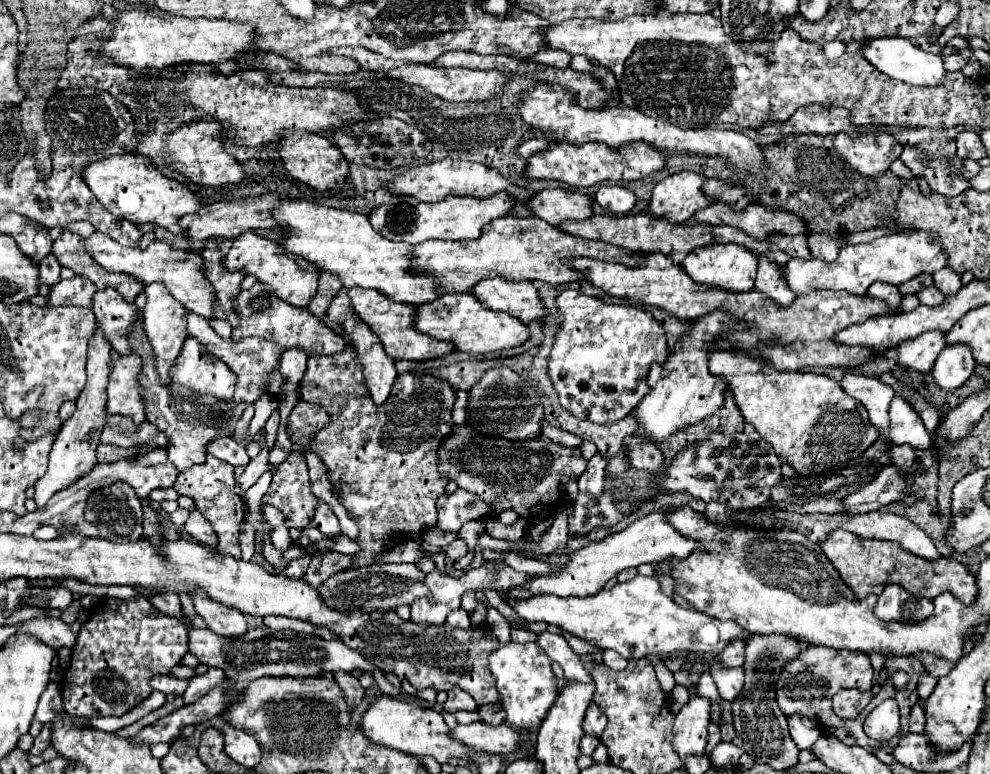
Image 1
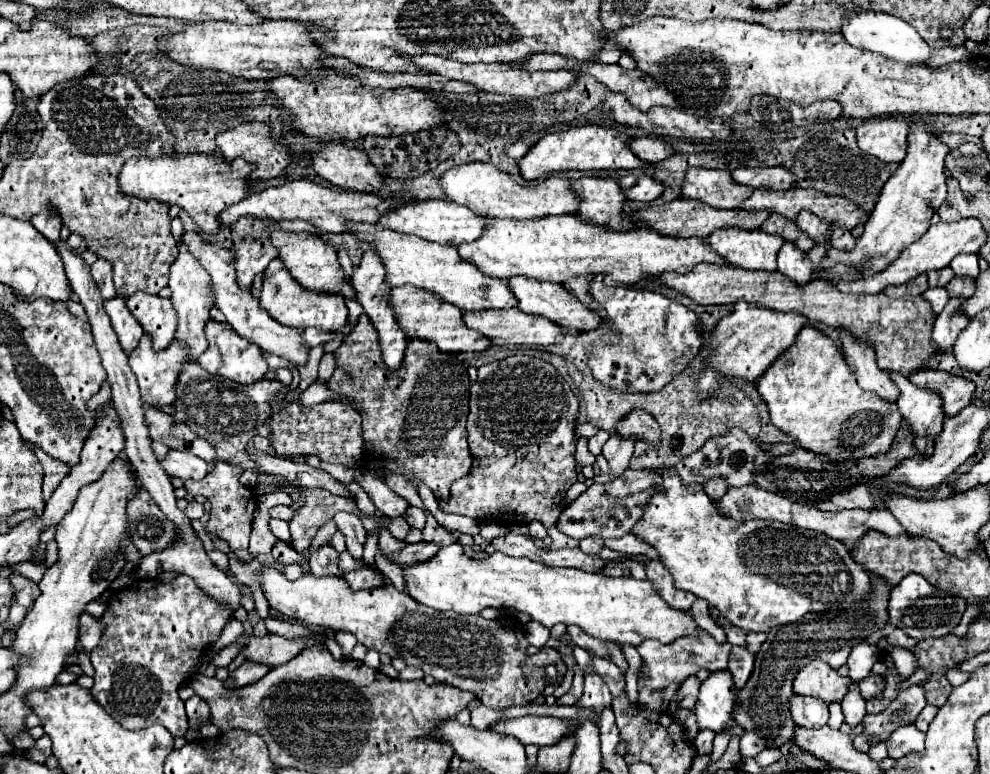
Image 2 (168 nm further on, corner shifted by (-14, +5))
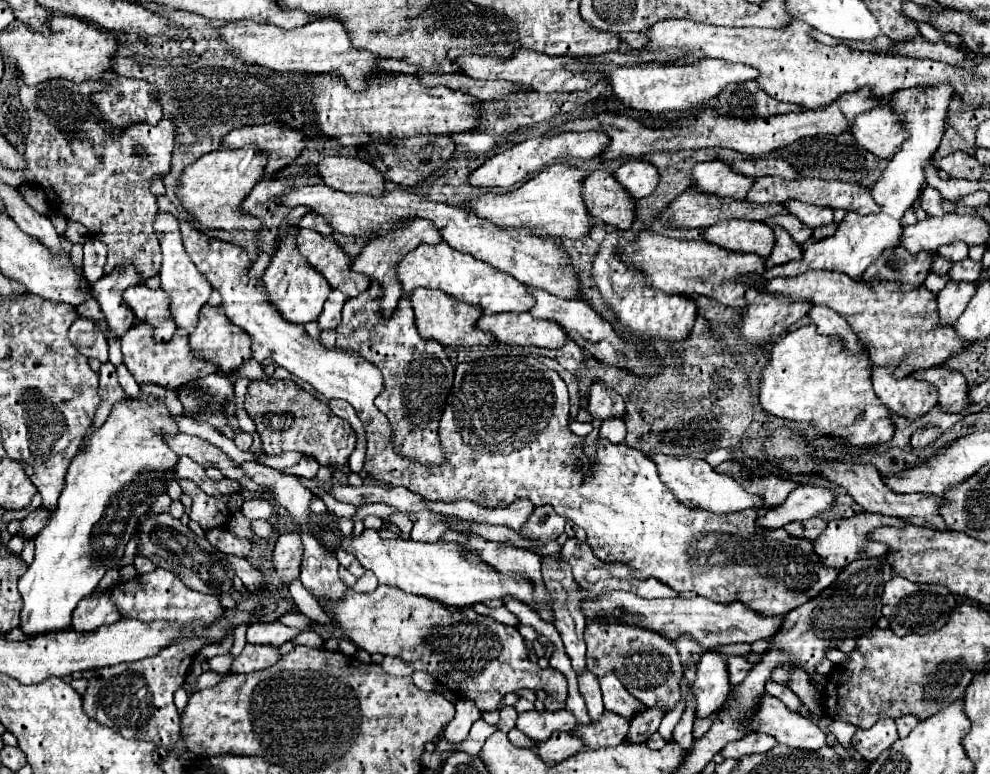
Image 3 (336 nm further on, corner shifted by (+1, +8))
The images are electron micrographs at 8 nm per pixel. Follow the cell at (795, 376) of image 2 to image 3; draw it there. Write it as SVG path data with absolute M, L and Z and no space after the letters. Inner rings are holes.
M813 325L799 327L795 331L789 331L785 337L781 337L773 349L771 359L763 367L759 377L759 403L765 413L799 421L811 425L817 435L833 437L839 445L851 447L865 447L865 445L877 445L877 443L889 443L893 437L893 423L889 409L877 399L873 387L871 387L871 369L869 369L869 357L863 349L863 357L853 357L845 351L839 339L835 337L823 337L817 333Z

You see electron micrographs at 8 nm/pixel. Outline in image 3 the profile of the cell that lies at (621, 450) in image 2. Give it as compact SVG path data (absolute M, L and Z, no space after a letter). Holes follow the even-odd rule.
M607 419L603 421L599 429L599 439L607 439L613 443L623 443L625 441L625 423L623 419Z

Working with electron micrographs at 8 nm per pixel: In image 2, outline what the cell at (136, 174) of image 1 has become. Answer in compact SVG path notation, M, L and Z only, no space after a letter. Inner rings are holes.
M188 154L168 158L130 158L120 170L120 190L138 198L156 198L160 202L176 204L184 208L202 232L216 234L220 224L220 212L232 204L244 200L250 188L252 164L236 158L230 164L220 154Z

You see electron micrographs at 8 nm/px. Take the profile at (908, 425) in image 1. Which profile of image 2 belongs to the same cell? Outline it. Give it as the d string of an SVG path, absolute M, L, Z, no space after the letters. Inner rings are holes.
M890 374L892 382L900 388L900 396L896 400L900 414L910 422L916 436L932 436L936 438L942 428L944 410L940 394L932 390L918 388L902 374Z

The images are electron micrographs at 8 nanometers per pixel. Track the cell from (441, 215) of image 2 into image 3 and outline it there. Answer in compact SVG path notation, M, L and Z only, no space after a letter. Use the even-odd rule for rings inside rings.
M415 217L415 219L403 219L399 221L391 231L387 231L387 235L377 235L377 237L371 237L359 251L359 255L353 259L351 263L351 271L353 273L363 273L367 275L369 279L377 281L383 289L383 297L379 297L379 305L381 305L381 315L383 317L391 317L393 311L397 309L397 303L403 295L401 291L401 285L397 281L397 275L395 275L395 265L397 261L409 251L409 249L415 249L417 245L421 243L441 243L441 233L437 231L437 227L433 227L433 223L427 223L427 219L421 219L421 217Z

